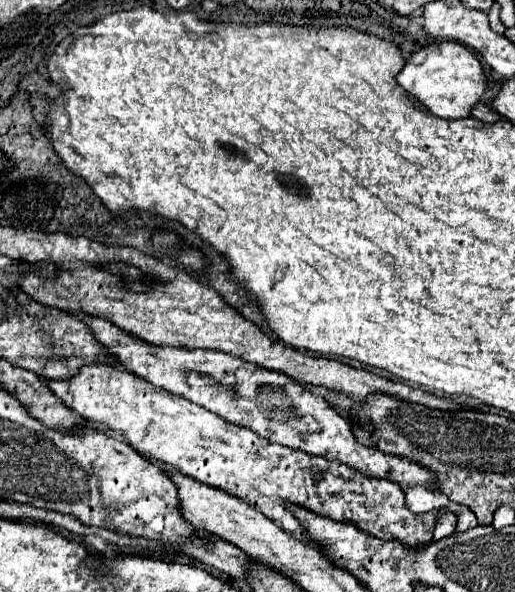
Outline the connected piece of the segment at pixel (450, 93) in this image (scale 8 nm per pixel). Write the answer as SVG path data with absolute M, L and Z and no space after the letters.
M456 41L432 43L412 53L396 75L396 83L414 95L432 115L442 119L468 117L472 107L480 101L480 95L486 91L486 77L480 61L470 49Z

